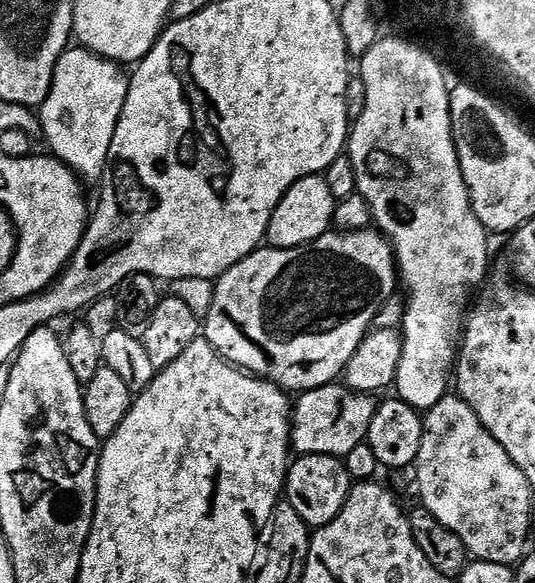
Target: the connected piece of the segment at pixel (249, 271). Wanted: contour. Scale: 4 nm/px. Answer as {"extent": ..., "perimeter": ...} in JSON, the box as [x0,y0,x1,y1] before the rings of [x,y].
{"extent":[205,229,396,393],"perimeter":[[[332,229],[312,243],[289,249],[263,245],[214,284],[212,307],[205,316],[205,338],[234,367],[268,379],[288,393],[312,391],[336,382],[346,372],[353,353],[372,330],[377,309],[396,291],[395,253],[378,229]]]}

